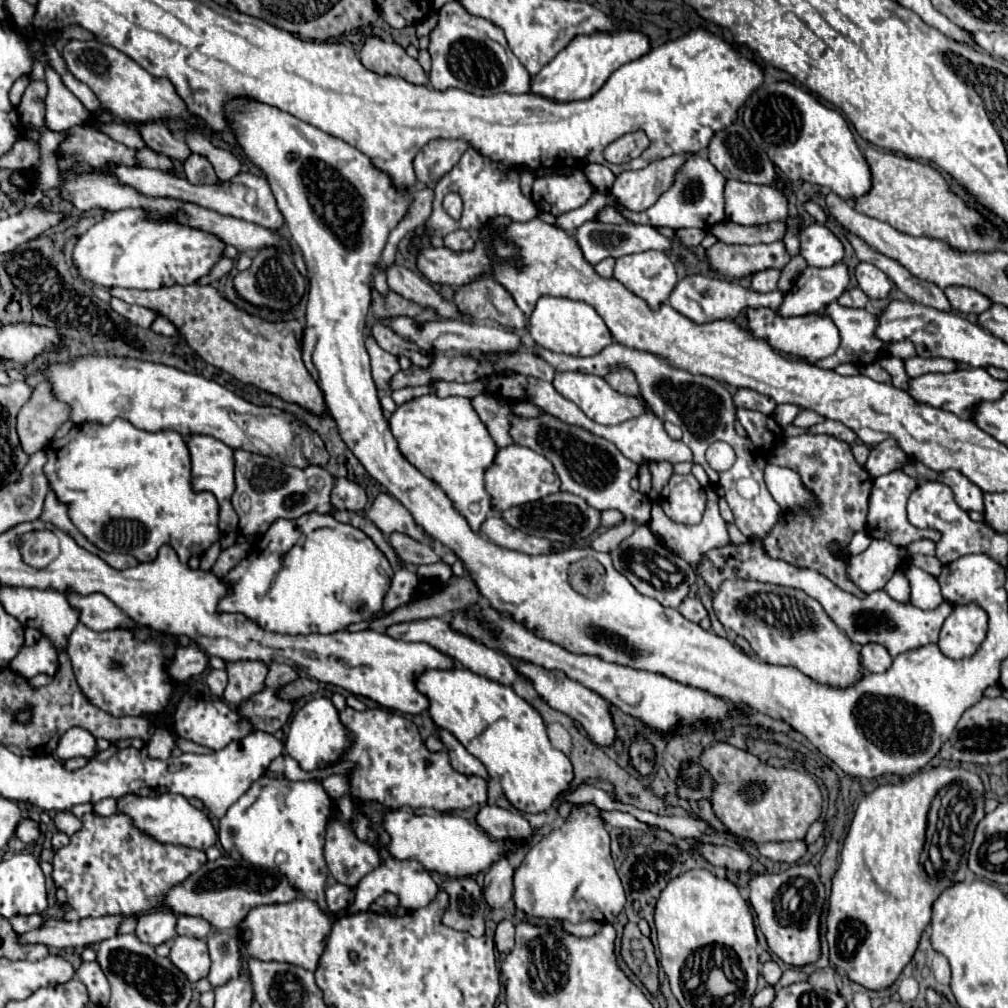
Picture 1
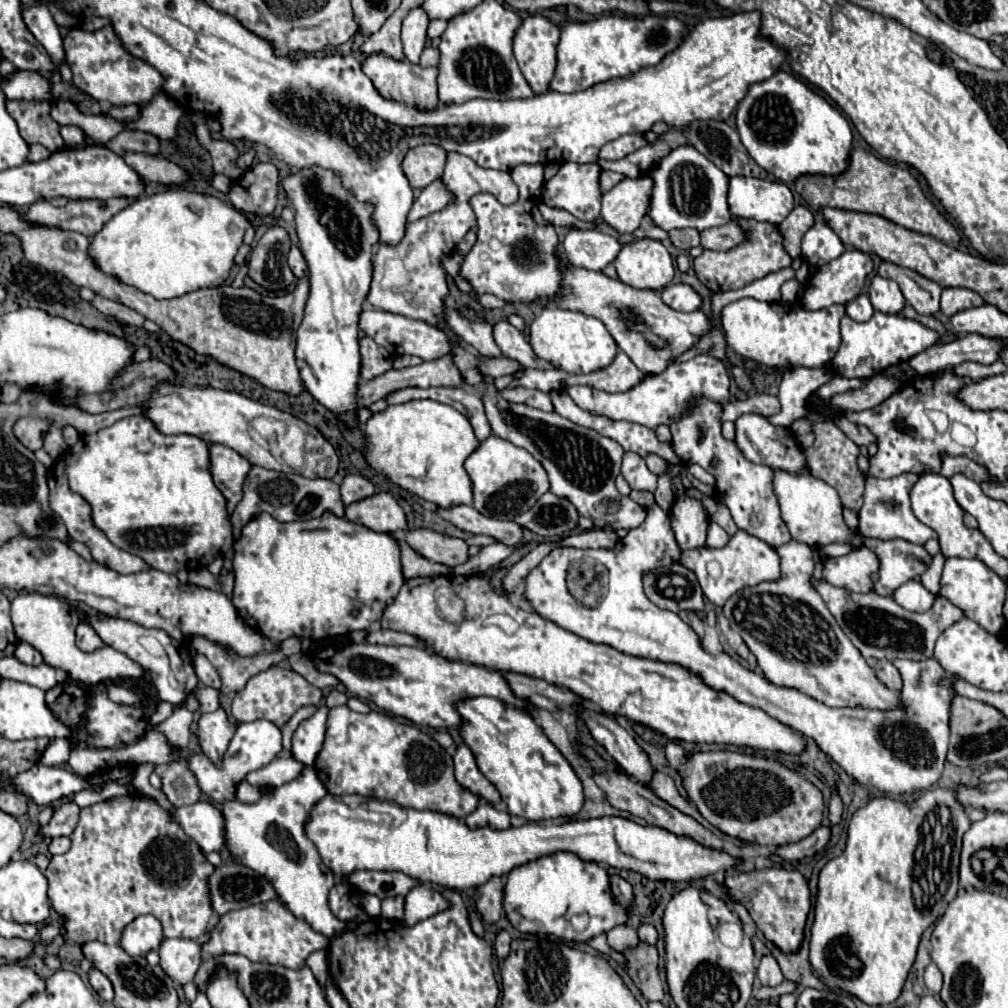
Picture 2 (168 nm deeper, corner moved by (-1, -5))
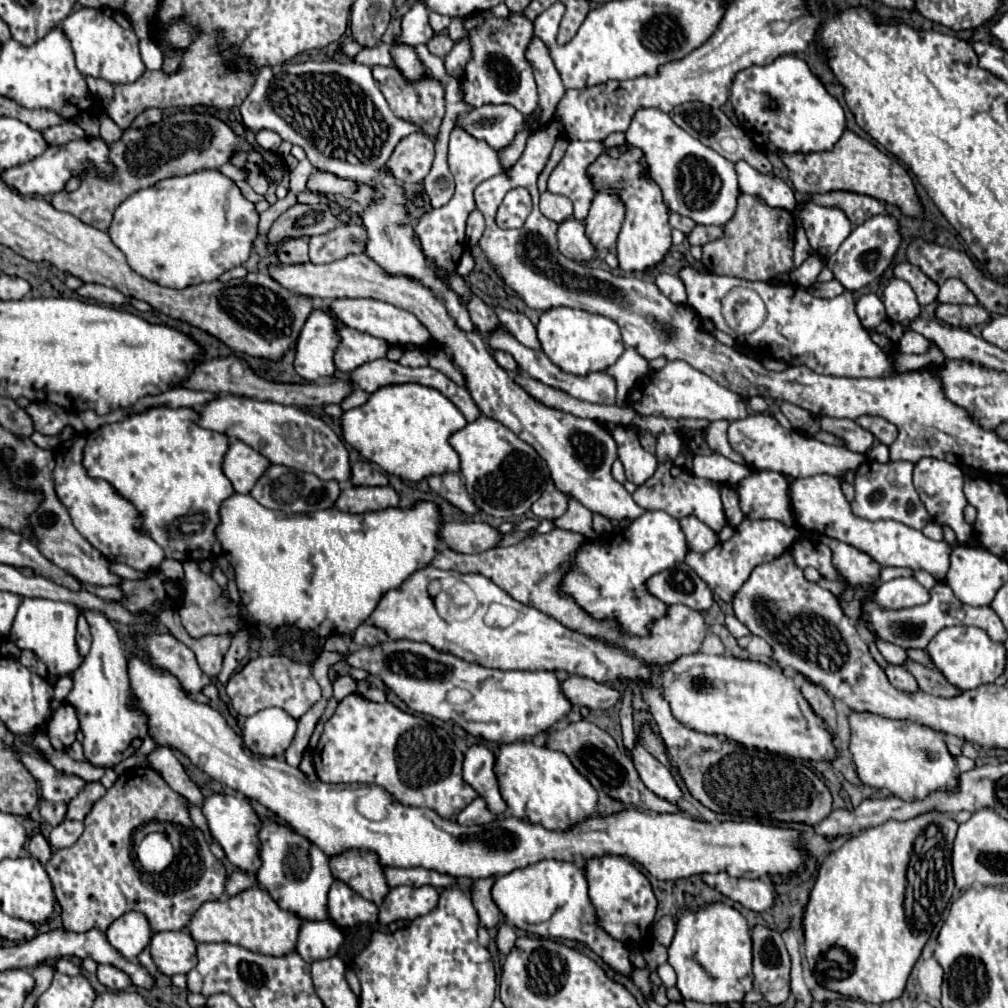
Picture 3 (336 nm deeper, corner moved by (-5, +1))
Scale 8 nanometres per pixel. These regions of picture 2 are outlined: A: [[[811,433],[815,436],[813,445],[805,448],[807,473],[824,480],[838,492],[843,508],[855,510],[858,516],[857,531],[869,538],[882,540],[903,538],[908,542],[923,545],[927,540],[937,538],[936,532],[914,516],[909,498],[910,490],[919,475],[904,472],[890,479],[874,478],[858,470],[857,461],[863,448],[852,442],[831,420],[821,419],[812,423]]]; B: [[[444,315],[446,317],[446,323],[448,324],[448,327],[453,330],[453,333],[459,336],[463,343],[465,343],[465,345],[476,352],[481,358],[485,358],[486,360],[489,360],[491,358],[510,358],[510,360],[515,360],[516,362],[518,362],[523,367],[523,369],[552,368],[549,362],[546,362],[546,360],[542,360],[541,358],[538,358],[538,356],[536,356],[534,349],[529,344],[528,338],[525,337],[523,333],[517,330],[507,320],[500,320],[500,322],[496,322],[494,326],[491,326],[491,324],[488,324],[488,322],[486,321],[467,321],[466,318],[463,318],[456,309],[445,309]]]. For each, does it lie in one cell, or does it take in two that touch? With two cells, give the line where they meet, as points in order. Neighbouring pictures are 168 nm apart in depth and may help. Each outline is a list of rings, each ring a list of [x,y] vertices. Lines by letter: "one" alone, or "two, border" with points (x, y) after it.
A: two, border (865, 475), (862, 502), (857, 509), (857, 513)
B: two, border (491, 326), (490, 332), (493, 341), (503, 356)

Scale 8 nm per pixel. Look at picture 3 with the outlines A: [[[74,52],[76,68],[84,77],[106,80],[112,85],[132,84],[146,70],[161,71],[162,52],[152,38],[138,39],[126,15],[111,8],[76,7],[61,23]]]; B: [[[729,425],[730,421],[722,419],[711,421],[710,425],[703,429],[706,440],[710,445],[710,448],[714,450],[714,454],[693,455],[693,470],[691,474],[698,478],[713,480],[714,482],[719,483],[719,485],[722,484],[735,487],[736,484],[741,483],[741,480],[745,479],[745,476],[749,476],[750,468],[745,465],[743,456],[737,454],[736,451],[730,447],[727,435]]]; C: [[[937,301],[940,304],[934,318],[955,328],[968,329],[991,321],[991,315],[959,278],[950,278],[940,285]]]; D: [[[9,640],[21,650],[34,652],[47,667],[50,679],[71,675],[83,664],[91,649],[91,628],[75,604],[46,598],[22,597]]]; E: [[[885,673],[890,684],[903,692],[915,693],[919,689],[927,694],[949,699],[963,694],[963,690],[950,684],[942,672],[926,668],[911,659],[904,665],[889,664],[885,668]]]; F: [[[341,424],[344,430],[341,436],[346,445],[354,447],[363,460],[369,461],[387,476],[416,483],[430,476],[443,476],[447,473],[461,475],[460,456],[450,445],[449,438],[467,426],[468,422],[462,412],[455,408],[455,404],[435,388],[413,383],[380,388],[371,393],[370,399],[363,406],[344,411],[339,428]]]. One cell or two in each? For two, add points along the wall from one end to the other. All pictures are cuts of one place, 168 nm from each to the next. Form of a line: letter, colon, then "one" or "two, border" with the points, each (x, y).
A: two, border (139, 39), (139, 52), (147, 69)
B: two, border (714, 453), (721, 453), (736, 463), (744, 463)
C: two, border (940, 303), (959, 303), (978, 305)
D: two, border (80, 614), (76, 618), (76, 633), (74, 637), (77, 650), (83, 657)
E: two, border (902, 667), (910, 672), (917, 681), (919, 688)
F: one

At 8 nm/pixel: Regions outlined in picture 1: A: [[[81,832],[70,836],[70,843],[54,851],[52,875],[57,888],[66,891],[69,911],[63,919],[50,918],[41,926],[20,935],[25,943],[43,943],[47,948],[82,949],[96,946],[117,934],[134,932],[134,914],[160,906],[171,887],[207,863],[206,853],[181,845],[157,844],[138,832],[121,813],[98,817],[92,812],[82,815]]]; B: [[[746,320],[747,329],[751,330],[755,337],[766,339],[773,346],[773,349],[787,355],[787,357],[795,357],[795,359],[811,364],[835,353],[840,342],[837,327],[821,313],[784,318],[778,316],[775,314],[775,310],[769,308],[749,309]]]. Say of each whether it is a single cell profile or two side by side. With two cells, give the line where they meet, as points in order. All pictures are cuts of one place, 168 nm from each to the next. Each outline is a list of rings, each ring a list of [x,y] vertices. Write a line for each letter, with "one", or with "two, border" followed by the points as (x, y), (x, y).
A: two, border (63, 920), (122, 913), (125, 918), (118, 927), (118, 933)
B: one

